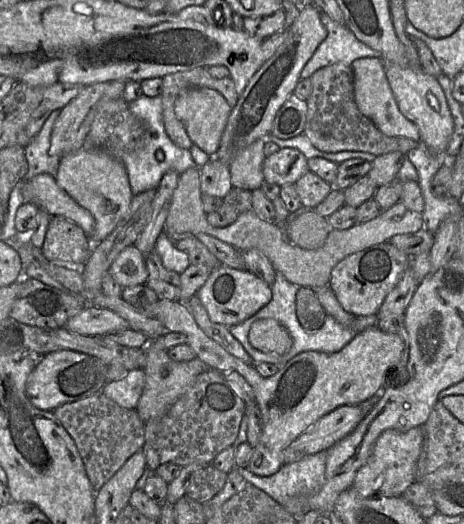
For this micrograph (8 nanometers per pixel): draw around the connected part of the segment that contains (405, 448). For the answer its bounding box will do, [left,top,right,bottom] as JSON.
[353,428,424,498]

